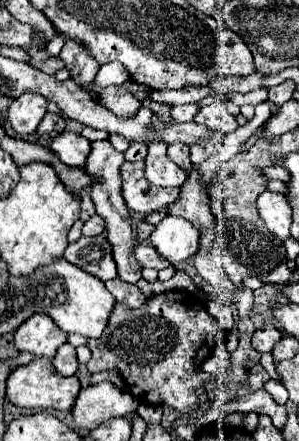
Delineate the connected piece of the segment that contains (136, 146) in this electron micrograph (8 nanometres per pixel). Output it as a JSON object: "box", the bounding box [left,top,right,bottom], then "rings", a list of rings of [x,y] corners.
{"box":[124,142,148,160],"rings":[[[130,142],[130,146],[124,152],[124,156],[126,156],[126,160],[144,160],[146,152],[148,152],[146,142]]]}

